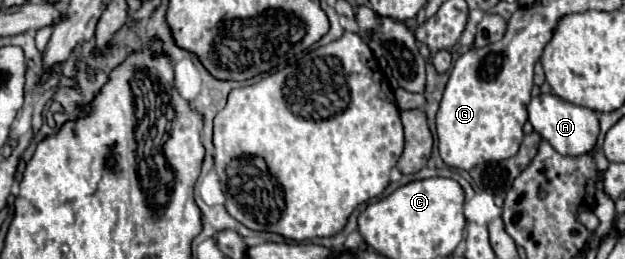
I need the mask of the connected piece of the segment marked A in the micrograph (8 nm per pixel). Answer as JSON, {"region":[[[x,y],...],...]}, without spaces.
{"region":[[[540,94],[532,98],[532,102],[528,104],[528,120],[534,126],[534,130],[564,156],[580,156],[582,152],[590,152],[596,146],[600,132],[598,112],[564,102],[556,94]]]}

